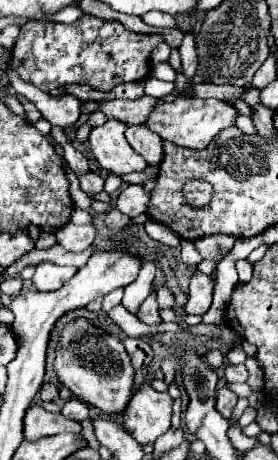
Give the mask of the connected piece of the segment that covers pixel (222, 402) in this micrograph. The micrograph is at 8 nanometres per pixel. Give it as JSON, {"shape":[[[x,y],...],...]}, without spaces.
{"shape":[[[222,386],[222,388],[218,390],[216,410],[228,420],[228,418],[232,416],[232,410],[234,410],[234,406],[236,406],[236,400],[238,400],[238,396],[236,396],[234,392],[230,392],[226,386]]]}

